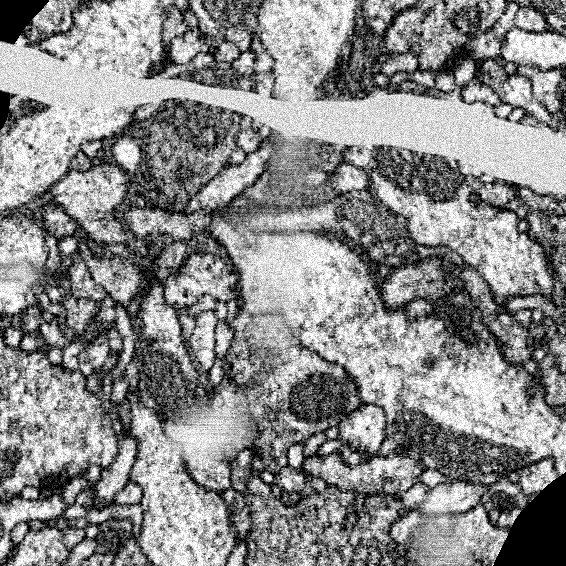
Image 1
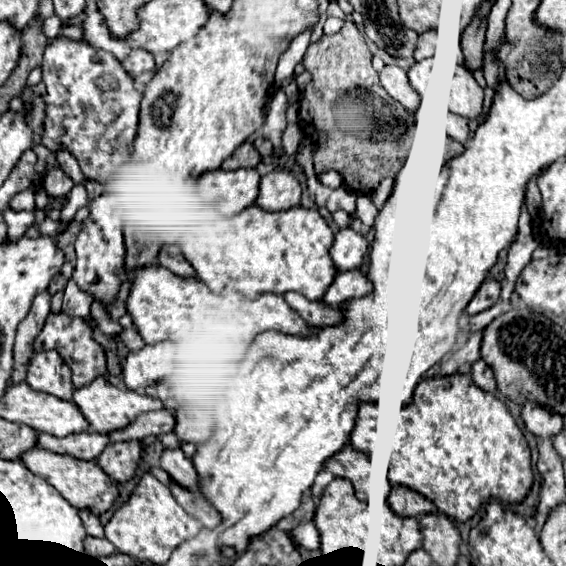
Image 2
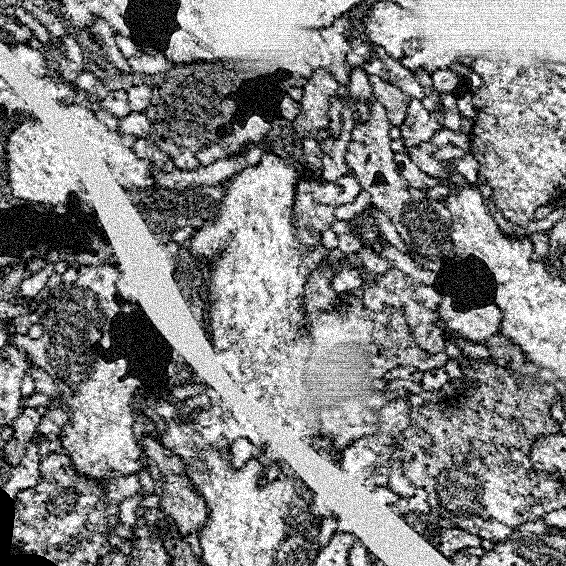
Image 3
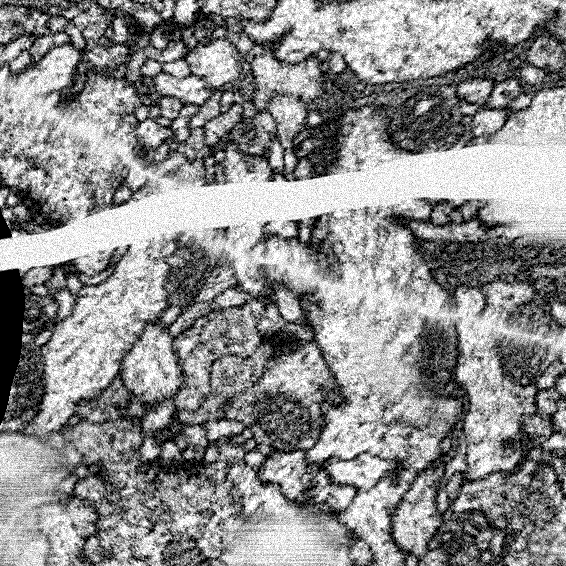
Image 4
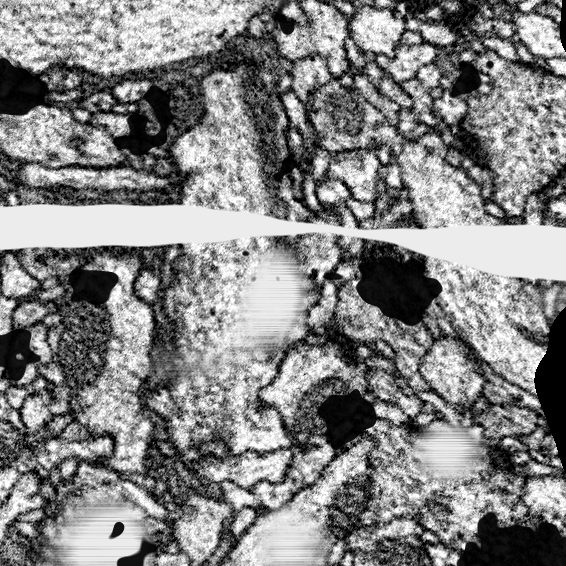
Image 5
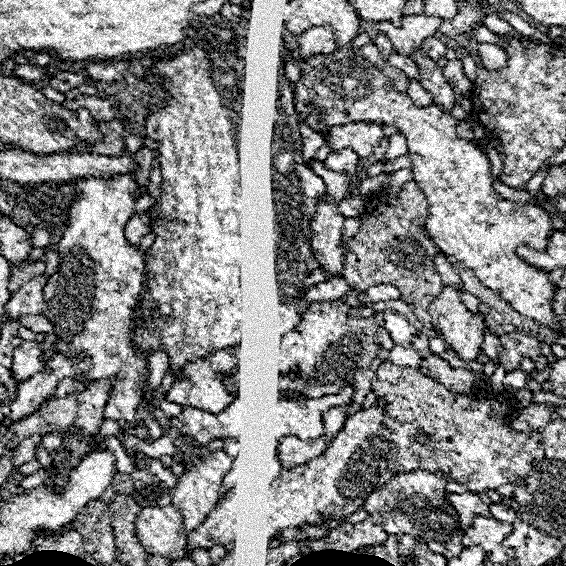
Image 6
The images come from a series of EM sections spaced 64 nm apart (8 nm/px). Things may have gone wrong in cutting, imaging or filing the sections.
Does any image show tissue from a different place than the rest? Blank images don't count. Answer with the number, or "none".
2

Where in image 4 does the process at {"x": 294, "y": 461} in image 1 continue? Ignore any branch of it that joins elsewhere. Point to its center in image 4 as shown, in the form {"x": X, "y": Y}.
{"x": 225, "y": 428}

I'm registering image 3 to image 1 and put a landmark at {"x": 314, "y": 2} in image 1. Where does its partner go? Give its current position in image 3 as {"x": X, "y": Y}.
{"x": 43, "y": 167}

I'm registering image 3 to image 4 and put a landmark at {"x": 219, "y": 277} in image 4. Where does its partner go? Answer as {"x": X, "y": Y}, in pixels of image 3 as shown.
{"x": 393, "y": 233}

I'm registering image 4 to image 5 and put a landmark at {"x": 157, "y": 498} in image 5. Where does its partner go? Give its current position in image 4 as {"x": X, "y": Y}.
{"x": 451, "y": 498}

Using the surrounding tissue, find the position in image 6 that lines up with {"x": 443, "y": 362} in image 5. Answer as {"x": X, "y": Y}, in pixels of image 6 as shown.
{"x": 451, "y": 295}

